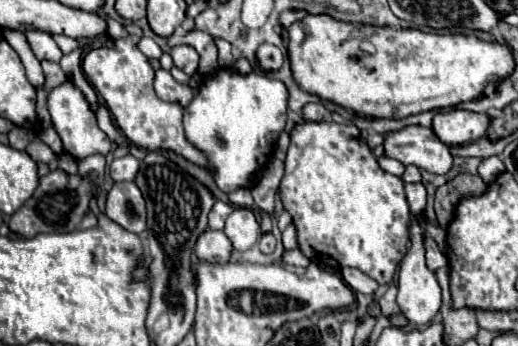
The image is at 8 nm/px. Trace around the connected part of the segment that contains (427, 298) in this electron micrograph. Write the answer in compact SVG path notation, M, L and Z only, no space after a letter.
M412 219L412 225L410 225L410 249L406 253L406 257L402 259L402 265L400 265L400 281L398 281L398 307L402 311L402 315L418 325L418 327L424 327L428 325L434 315L440 311L440 285L434 277L434 273L426 267L426 261L424 261L424 245L422 245L422 239L424 239L424 231L420 227L420 223L416 219Z

